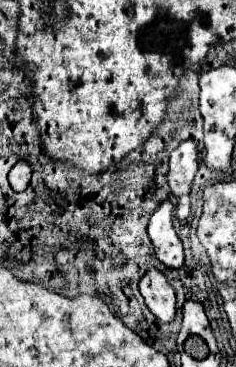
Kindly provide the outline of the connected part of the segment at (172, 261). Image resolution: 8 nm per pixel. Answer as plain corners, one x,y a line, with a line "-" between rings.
162,202
158,210
152,214
148,224
148,234
156,248
156,258
166,268
182,268
184,264
184,250
182,242
172,226
172,202

